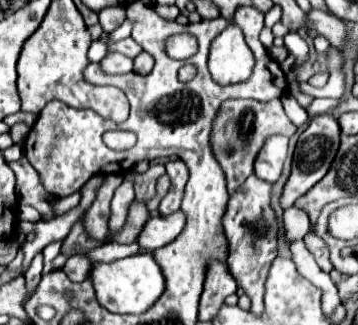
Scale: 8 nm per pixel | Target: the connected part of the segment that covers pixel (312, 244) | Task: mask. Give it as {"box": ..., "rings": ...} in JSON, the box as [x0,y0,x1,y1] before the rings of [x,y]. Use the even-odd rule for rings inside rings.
{"box":[305,229,333,273],"rings":[[[311,229],[311,231],[305,235],[305,243],[307,243],[307,249],[311,251],[311,255],[315,257],[317,265],[321,267],[321,271],[329,273],[329,271],[333,269],[333,265],[331,265],[331,259],[329,259],[329,247],[325,245],[325,241],[321,241],[321,239],[313,233],[313,229]]]}

